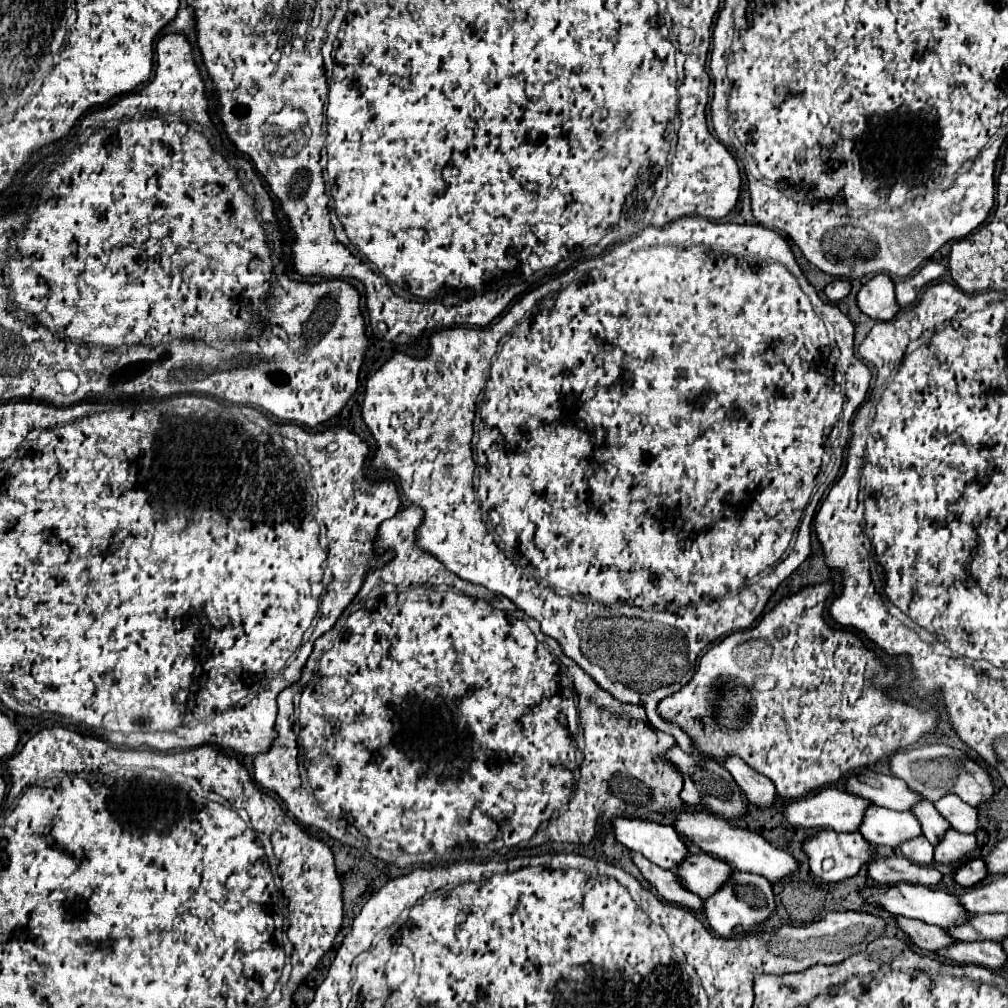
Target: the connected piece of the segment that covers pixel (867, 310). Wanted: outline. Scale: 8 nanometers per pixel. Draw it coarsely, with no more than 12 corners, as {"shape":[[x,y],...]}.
{"shape":[[888,275],[872,277],[858,291],[858,307],[880,321],[900,307]]}

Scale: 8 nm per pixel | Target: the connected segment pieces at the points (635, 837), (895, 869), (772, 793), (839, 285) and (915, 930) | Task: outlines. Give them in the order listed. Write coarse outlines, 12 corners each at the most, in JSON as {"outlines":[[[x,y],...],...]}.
{"outlines":[[[612,817],[618,843],[672,871],[688,853],[668,825]],[[878,857],[866,871],[882,885],[934,887],[936,869],[906,857]],[[714,757],[730,771],[750,803],[770,807],[776,789],[740,757]],[[836,279],[824,293],[832,303],[850,293],[848,279]],[[896,917],[908,943],[936,951],[954,943],[944,929]]]}

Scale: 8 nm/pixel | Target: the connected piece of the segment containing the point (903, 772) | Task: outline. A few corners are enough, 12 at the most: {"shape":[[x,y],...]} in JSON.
{"shape":[[948,745],[888,757],[890,773],[932,803],[976,807],[994,793],[982,763]]}

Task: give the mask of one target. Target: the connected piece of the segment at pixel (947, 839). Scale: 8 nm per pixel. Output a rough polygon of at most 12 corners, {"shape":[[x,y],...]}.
{"shape":[[948,829],[934,861],[958,863],[976,849],[976,837]]}

